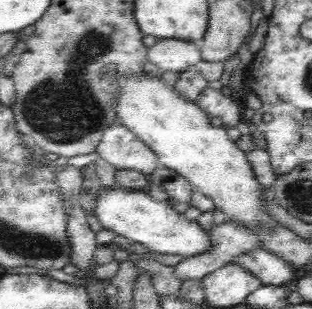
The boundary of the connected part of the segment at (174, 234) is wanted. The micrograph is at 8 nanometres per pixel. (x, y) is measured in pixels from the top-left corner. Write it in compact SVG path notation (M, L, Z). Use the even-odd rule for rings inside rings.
M113 185L107 191L102 190L96 201L95 214L103 228L113 230L118 236L138 242L158 254L179 256L186 260L208 252L211 247L210 229L202 228L196 220L189 221L167 202L152 200L144 189L134 191Z

